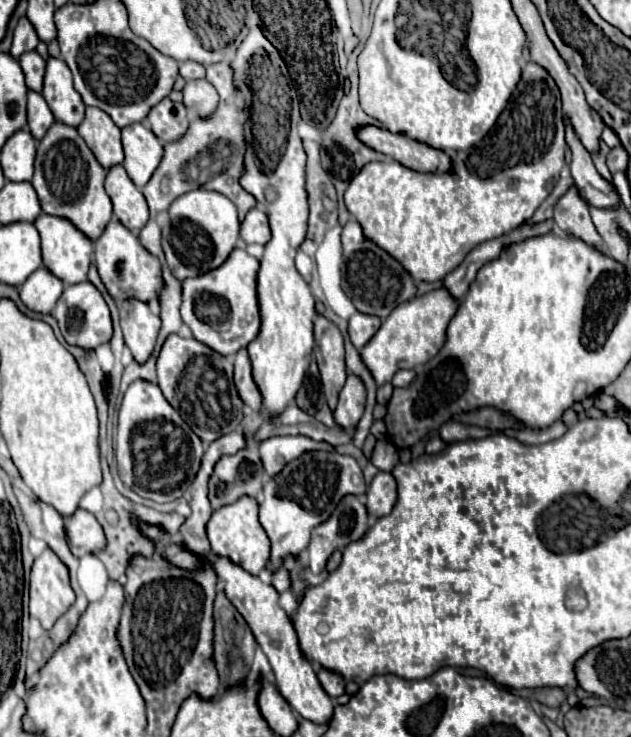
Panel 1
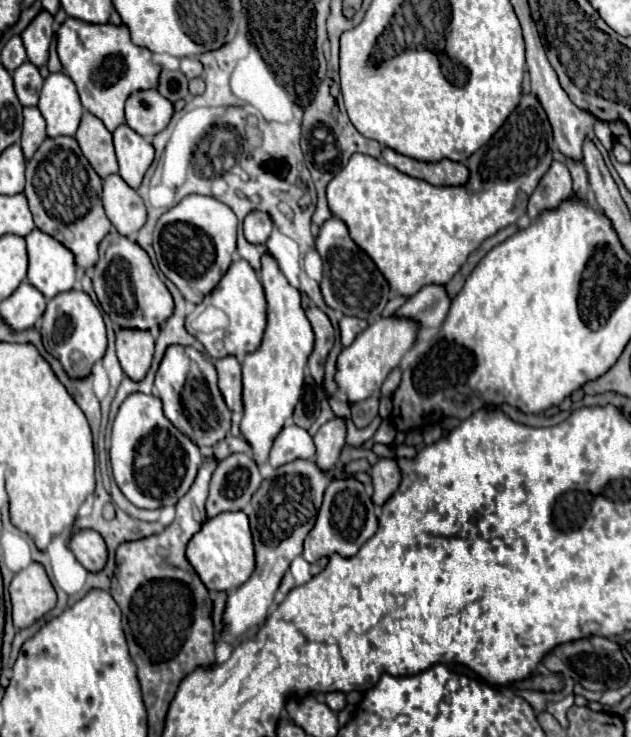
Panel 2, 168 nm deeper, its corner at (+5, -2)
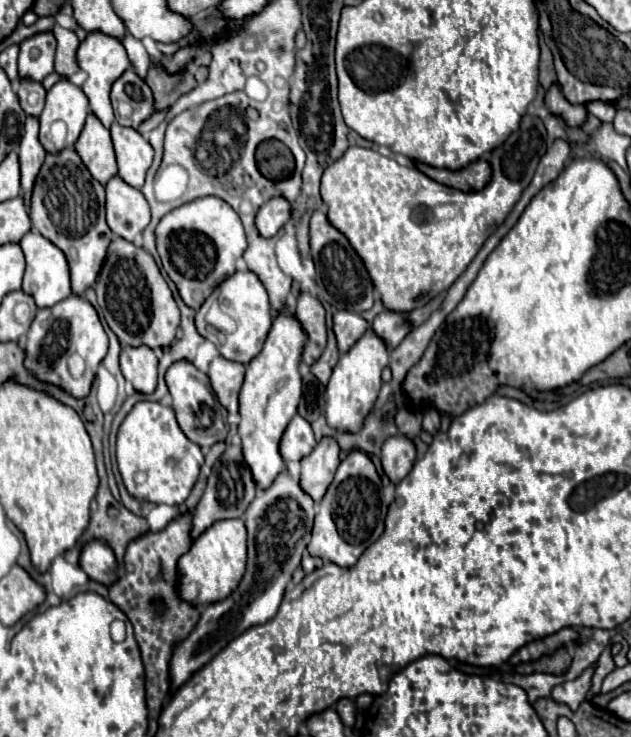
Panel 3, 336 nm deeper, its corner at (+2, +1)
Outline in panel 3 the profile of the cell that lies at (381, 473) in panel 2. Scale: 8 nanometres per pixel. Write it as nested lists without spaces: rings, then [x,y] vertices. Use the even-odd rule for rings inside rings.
[[[398,433],[386,439],[382,447],[382,467],[392,483],[400,483],[416,461],[416,445],[410,437]]]

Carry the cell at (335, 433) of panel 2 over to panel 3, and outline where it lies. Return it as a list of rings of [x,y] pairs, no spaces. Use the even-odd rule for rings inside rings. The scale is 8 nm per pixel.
[[[324,437],[310,455],[302,459],[300,487],[314,503],[320,503],[340,463],[340,447],[332,437]]]

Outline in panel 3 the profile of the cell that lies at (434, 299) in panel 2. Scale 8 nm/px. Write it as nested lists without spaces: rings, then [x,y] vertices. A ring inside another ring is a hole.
[[[382,311],[376,315],[372,321],[370,329],[384,341],[386,349],[394,349],[400,345],[400,341],[408,335],[410,325],[406,323],[406,313],[392,313],[392,311]]]

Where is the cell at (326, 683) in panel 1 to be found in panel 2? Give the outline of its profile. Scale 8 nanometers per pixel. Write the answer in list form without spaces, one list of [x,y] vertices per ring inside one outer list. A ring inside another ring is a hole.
[[[327,692],[325,702],[333,712],[339,712],[345,706],[345,694],[343,692]]]

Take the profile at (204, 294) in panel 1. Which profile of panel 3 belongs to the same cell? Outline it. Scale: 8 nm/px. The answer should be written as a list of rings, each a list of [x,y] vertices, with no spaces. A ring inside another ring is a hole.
[[[236,271],[232,277],[228,277],[226,281],[218,285],[218,301],[220,301],[220,309],[236,321],[236,331],[226,333],[226,339],[222,343],[220,341],[216,343],[218,351],[222,357],[230,361],[248,363],[262,351],[266,335],[272,327],[272,315],[270,315],[270,303],[268,303],[266,289],[252,271],[246,271],[246,273]]]

